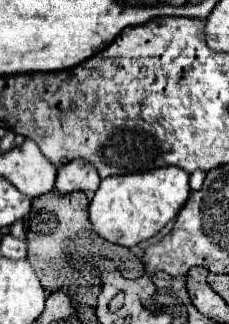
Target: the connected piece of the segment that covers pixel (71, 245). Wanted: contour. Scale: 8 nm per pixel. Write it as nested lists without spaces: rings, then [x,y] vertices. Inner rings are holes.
[[[56,190],[42,194],[32,200],[32,212],[24,220],[26,224],[26,240],[28,240],[28,262],[36,270],[42,286],[48,292],[54,290],[66,290],[72,300],[76,300],[82,306],[96,306],[96,296],[100,292],[100,278],[96,270],[86,264],[84,254],[102,254],[106,258],[112,258],[122,274],[126,278],[138,278],[144,272],[144,266],[140,258],[136,258],[128,248],[116,246],[100,238],[92,222],[88,218],[88,198],[84,192],[70,192],[70,194],[60,194]],[[74,256],[74,264],[68,258]]]

